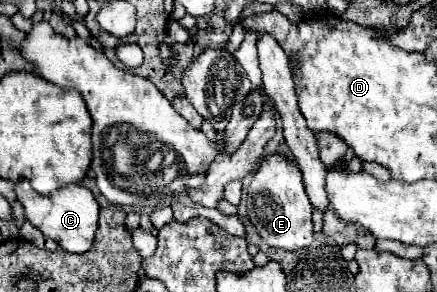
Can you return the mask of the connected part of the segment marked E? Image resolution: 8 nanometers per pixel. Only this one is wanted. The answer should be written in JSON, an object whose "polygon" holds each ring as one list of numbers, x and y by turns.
{"polygon":[[284,154,268,156,254,172,252,182,246,190,246,206,250,222,256,226,260,238,268,246,282,250,300,250,314,240,312,204,304,192,300,170,292,162,288,162]]}

